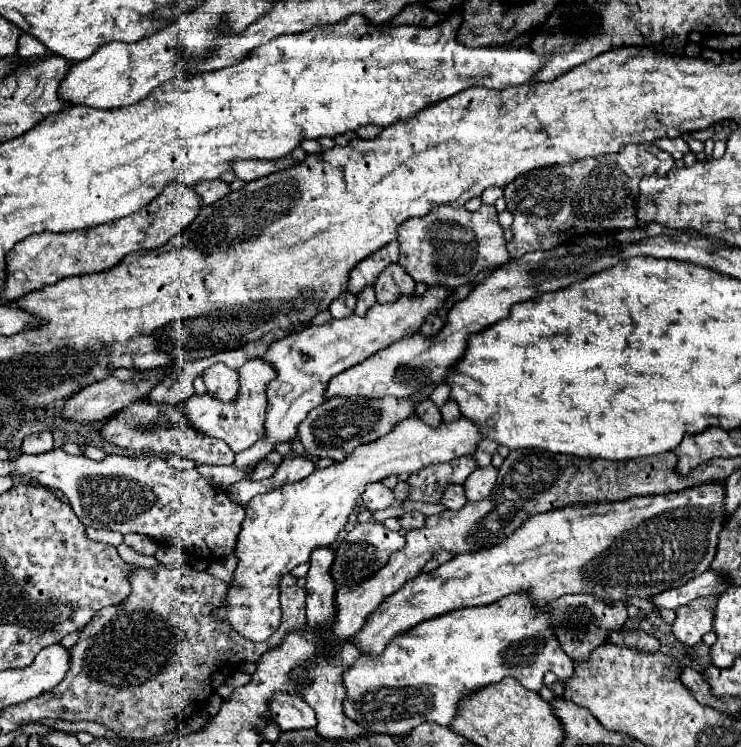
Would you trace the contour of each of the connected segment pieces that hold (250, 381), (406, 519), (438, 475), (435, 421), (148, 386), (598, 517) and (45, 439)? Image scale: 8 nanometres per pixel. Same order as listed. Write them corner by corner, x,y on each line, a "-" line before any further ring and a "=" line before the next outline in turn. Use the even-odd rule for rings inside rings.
251,359
249,363
245,363
239,369
241,387
239,387
239,395
233,403
219,403
215,397
205,393
205,395
193,395
187,401
183,401
181,411
193,429
197,429
199,433
203,433
207,437
225,441
235,453
241,453
247,447
251,447
255,441
265,437
265,411
267,411
265,389
267,389
267,383
271,381
271,377
275,379
275,371
269,363
265,363
261,359
=
413,511
413,513
405,513
401,517
401,525
405,531
411,531
411,529
421,529
425,523
425,515
419,513
419,511
=
465,455
457,457
449,463
429,465
417,473
411,473
409,483
409,497
407,501
423,501
423,503
439,503
447,485
457,483
463,485
465,479
477,469
475,457
=
431,397
423,399
423,401
417,405
415,415
419,415
427,425
433,425
433,427
441,423
441,411
439,411
439,407
431,401
=
157,367
157,369
149,369
149,371
141,371
141,377
135,379
135,381
119,381
117,377
107,377
99,383
93,383
89,387
83,387
77,395
73,395
67,405
65,405
65,411
63,415
67,419
73,419
73,421
79,421
79,423
95,423
95,421
101,421
101,419
107,419
111,415
115,415
119,409
127,407
131,401
135,399
141,399
143,395
147,395
155,385
157,381
163,377
167,367
=
707,483
669,495
629,497
609,505
573,505
535,515
505,541
483,551
455,555
435,571
421,573
419,577
407,581
401,591
387,597
367,617
363,629
351,639
351,643
359,645
363,655
379,655
395,635
409,631
419,621
427,621
461,607
495,603
497,599
511,593
525,593
537,605
545,605
571,593
589,593
603,601
627,601
629,597
653,597
667,589
675,589
687,579
693,579
709,569
717,551
717,535
723,529
725,519
723,497
723,483
=
51,431
27,435
21,445
21,451
27,455
39,455
39,453
47,453
51,449
53,449
53,433

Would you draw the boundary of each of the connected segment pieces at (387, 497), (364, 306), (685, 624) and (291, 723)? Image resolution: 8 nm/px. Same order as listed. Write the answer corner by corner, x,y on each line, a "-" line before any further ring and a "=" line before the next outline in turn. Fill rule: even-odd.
373,483
365,489
363,493
363,505
367,507
369,513
375,513
375,511
381,511
381,509
387,509
389,505
393,505
395,497
393,497
393,491
387,489
383,483
=
365,287
359,295
357,295
357,307
355,307
355,313
359,317
363,317
367,313
367,309
375,303
375,291
373,287
=
717,595
699,597
691,601
689,605
683,605
677,609
677,619
673,623
673,633
683,645
697,645
701,637
709,631
713,631
713,619
715,619
715,605
=
277,693
269,703
269,709
279,723
281,731
293,729
313,729
315,727
315,711
297,695

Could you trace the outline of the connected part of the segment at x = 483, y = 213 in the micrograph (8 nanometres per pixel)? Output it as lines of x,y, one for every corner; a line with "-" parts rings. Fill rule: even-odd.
441,205
427,217
407,219
399,227
399,265
417,281
429,287
439,285
445,289
457,289
475,281
477,273
489,267
505,265
511,257
507,253
507,241
497,221
497,209
493,205
481,205
479,211
471,213
465,207
453,209

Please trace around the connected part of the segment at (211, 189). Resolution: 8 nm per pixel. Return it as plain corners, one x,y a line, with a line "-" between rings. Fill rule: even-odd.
217,179
215,181
199,181
193,189
199,195
201,205
211,205
229,193
229,185
223,181
217,181

